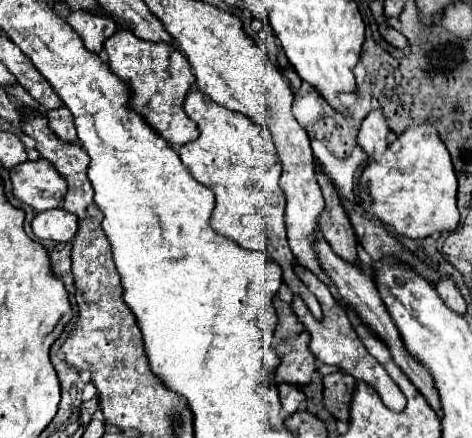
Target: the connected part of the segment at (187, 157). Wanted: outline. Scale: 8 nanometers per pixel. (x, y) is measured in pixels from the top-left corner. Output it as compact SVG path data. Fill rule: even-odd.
M198 91L188 93L184 109L188 117L198 123L200 137L178 147L178 155L192 173L192 177L198 183L210 187L216 195L210 227L218 235L232 239L236 245L244 249L268 253L268 257L282 267L284 283L288 283L288 289L294 295L300 295L308 309L320 319L320 303L308 291L308 287L302 285L302 281L298 281L298 277L292 271L294 255L288 247L284 225L286 199L278 185L282 165L278 161L270 133L258 127L252 119L246 119L246 115L238 115L236 111L226 111L224 107L218 107L212 99Z

